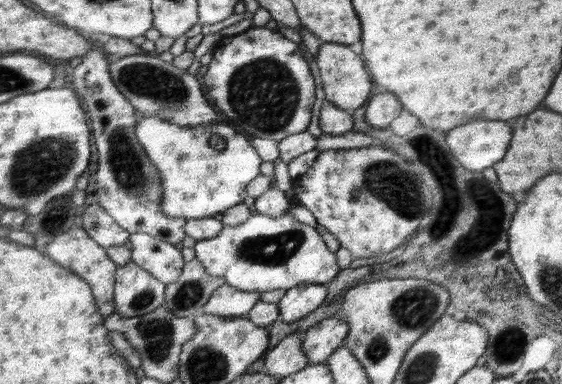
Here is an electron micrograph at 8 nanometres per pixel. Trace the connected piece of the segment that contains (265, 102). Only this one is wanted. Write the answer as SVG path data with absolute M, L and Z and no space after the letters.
M243 19L234 26L230 25L230 28L222 28L218 32L221 39L215 46L208 46L210 42L206 42L204 50L212 53L213 58L202 82L206 84L208 94L212 96L216 106L226 114L230 122L234 122L240 134L248 134L248 138L266 137L279 141L293 134L303 133L310 124L314 106L314 78L310 74L310 66L302 58L296 42L280 36L270 27L250 27L250 24L250 19Z

